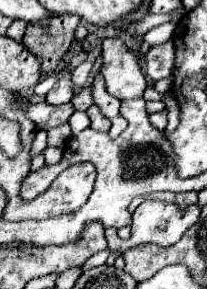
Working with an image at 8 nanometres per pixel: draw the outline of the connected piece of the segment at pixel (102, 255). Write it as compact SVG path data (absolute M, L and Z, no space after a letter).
M108 248L100 251L99 253L96 253L95 255L93 255L92 257L90 257L82 266L82 273L94 268L94 267L98 267L101 265L104 265L107 258L111 255L121 255L121 251L111 251Z

